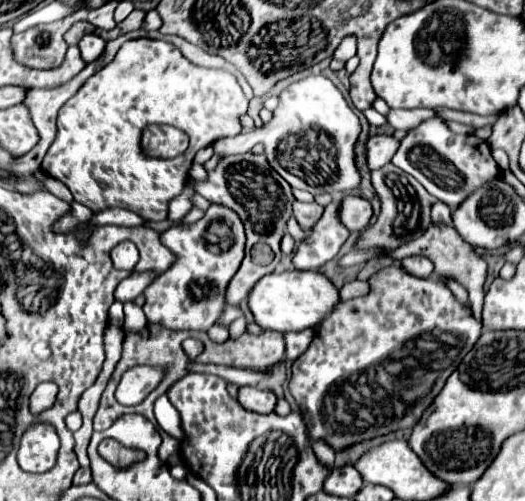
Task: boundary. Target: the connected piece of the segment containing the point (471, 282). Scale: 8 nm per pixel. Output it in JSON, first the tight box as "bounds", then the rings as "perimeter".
{"bounds":[385,222,487,322],"perimeter":[[[433,222],[423,236],[419,236],[413,242],[401,244],[399,248],[395,248],[393,252],[389,252],[385,256],[393,258],[393,260],[403,260],[403,258],[407,258],[411,254],[423,254],[423,256],[427,256],[435,264],[435,272],[433,274],[437,278],[445,278],[447,276],[447,280],[457,280],[461,286],[465,286],[465,290],[469,292],[469,304],[471,304],[473,316],[475,316],[475,320],[483,322],[481,320],[481,308],[483,308],[483,298],[485,298],[485,290],[483,290],[485,276],[481,274],[481,270],[487,270],[487,264],[485,264],[485,260],[481,256],[477,256],[473,252],[471,244],[463,242],[463,238],[457,234],[457,230],[453,226],[441,224],[441,222],[439,224]]]}

